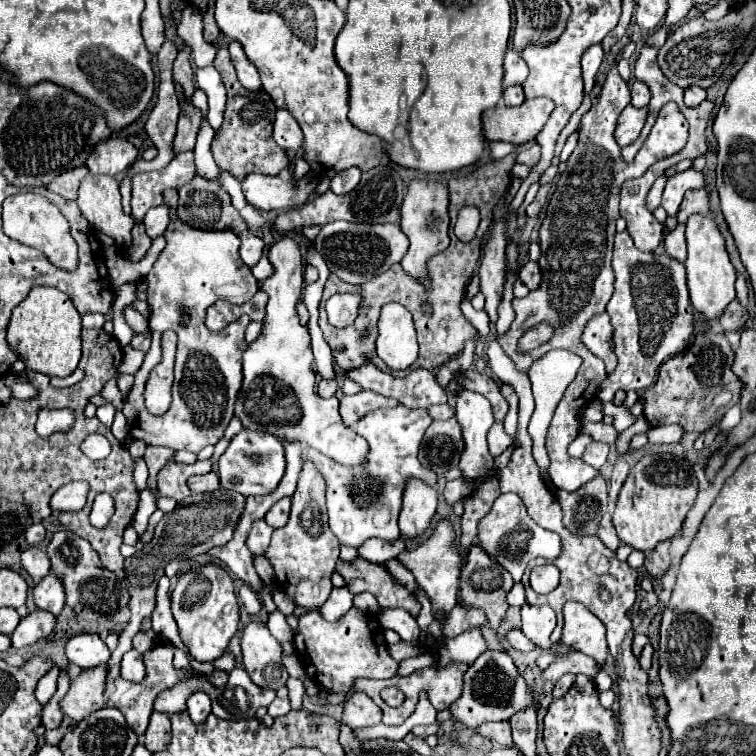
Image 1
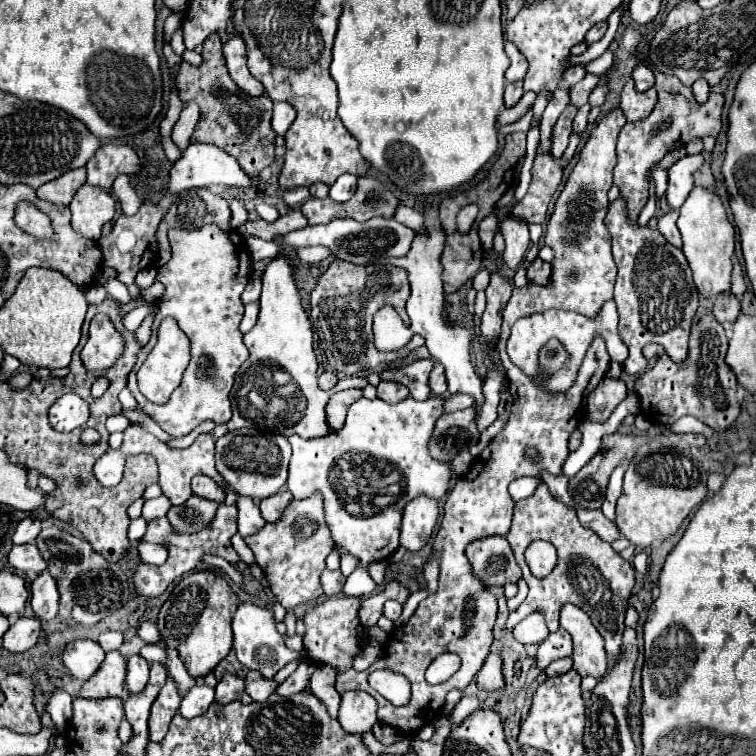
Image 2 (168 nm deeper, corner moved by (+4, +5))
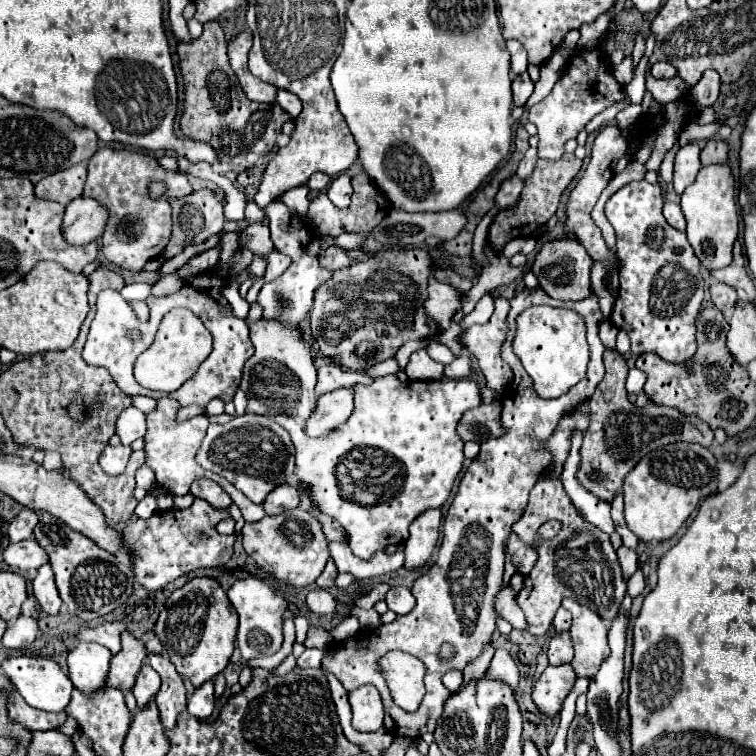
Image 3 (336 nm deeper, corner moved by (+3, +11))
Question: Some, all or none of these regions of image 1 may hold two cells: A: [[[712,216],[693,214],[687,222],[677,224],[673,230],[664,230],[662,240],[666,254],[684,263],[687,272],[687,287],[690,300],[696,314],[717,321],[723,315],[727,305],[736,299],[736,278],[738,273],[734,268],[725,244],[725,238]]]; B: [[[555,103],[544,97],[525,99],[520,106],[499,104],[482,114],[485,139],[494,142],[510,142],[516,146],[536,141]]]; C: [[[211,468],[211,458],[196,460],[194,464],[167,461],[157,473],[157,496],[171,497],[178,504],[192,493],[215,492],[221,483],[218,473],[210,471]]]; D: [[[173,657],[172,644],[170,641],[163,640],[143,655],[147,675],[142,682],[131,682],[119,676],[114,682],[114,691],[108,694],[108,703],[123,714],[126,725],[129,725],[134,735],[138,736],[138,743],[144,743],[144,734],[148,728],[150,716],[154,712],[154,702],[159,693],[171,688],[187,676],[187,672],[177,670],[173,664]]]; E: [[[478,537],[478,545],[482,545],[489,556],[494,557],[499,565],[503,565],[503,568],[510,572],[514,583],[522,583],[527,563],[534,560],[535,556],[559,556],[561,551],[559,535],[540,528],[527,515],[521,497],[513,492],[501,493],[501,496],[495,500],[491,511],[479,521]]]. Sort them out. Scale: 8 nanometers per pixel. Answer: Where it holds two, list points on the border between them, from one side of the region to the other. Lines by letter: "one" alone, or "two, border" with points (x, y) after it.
A: two, border (684, 225), (683, 230), (687, 250), (684, 263)
B: one
C: two, border (209, 470), (205, 473), (194, 474), (187, 480), (186, 484), (192, 492)
D: one
E: one

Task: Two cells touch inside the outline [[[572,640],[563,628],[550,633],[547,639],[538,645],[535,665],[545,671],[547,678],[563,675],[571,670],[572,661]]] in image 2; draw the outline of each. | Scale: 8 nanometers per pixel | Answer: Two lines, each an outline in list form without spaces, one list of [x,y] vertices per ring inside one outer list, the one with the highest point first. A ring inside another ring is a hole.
[[[559,628],[558,631],[550,633],[547,639],[538,645],[534,658],[535,665],[544,671],[549,664],[557,659],[572,658],[572,651],[573,646],[569,633],[563,628]]]
[[[566,657],[563,659],[557,659],[557,661],[553,661],[553,663],[549,664],[544,671],[547,675],[547,678],[553,678],[567,673],[567,671],[571,670],[572,666],[572,658]]]

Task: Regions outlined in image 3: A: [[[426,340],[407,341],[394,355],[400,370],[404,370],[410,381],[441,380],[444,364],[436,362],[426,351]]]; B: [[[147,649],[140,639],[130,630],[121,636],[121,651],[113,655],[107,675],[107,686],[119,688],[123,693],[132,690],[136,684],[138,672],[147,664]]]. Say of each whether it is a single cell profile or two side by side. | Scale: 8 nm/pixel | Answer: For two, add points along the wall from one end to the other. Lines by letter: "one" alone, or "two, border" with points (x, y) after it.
A: two, border (424, 348), (418, 348), (409, 357), (404, 369)
B: one

